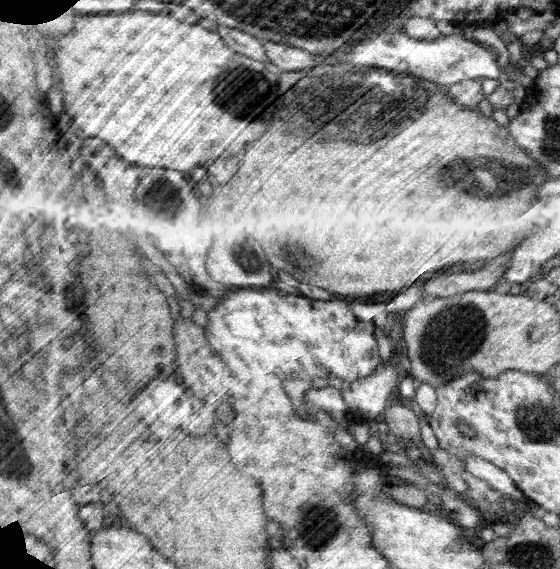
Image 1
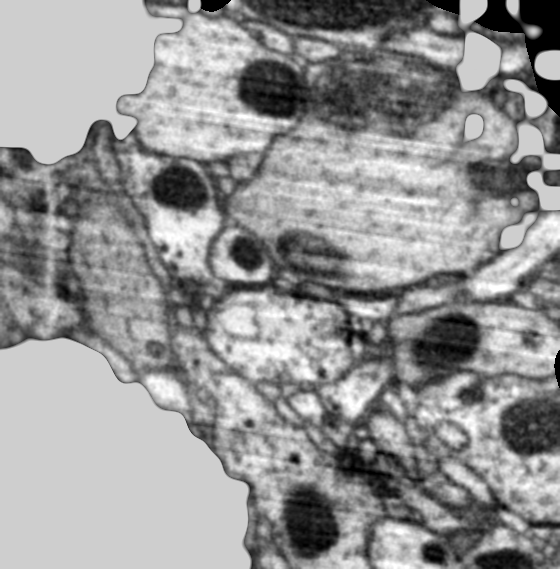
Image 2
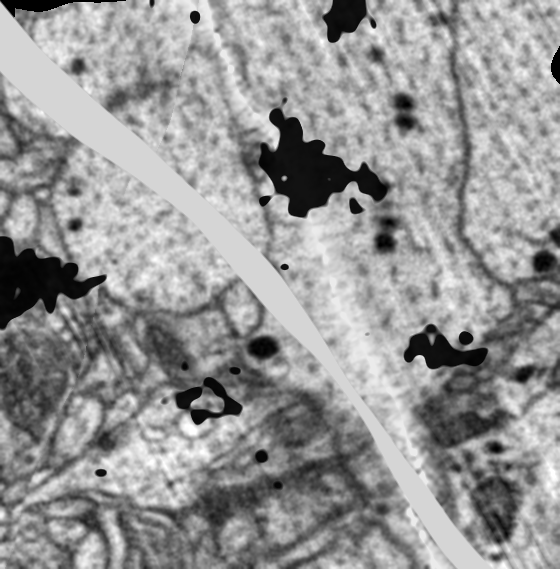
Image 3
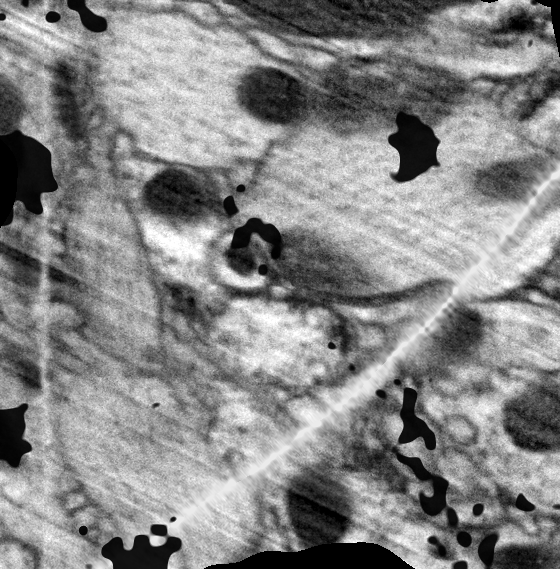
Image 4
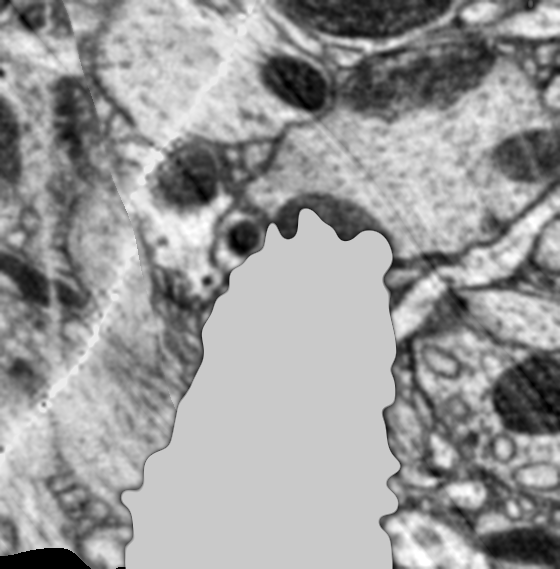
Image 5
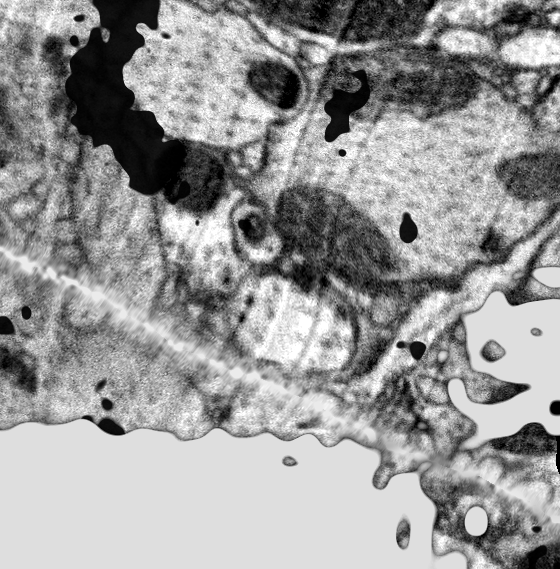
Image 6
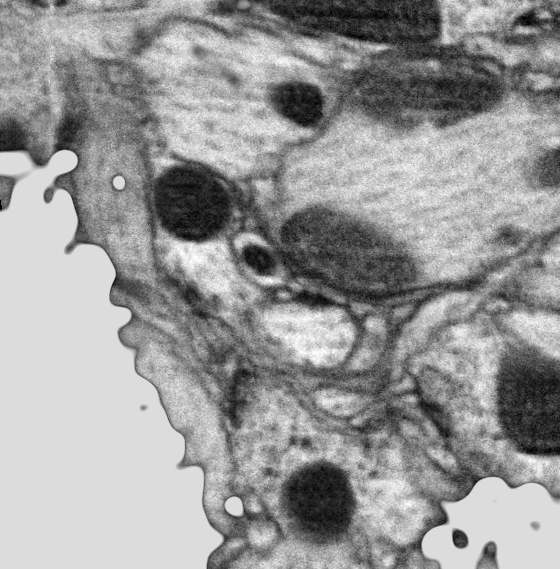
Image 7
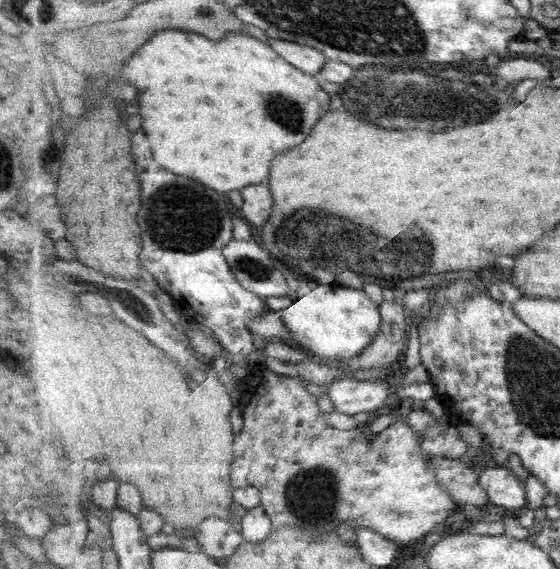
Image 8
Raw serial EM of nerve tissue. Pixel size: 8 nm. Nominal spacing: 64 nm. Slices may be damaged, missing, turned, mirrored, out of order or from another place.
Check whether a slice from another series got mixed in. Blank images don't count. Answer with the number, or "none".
3

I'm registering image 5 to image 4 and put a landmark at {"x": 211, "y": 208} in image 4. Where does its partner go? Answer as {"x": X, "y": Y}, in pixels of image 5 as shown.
{"x": 216, "y": 184}

